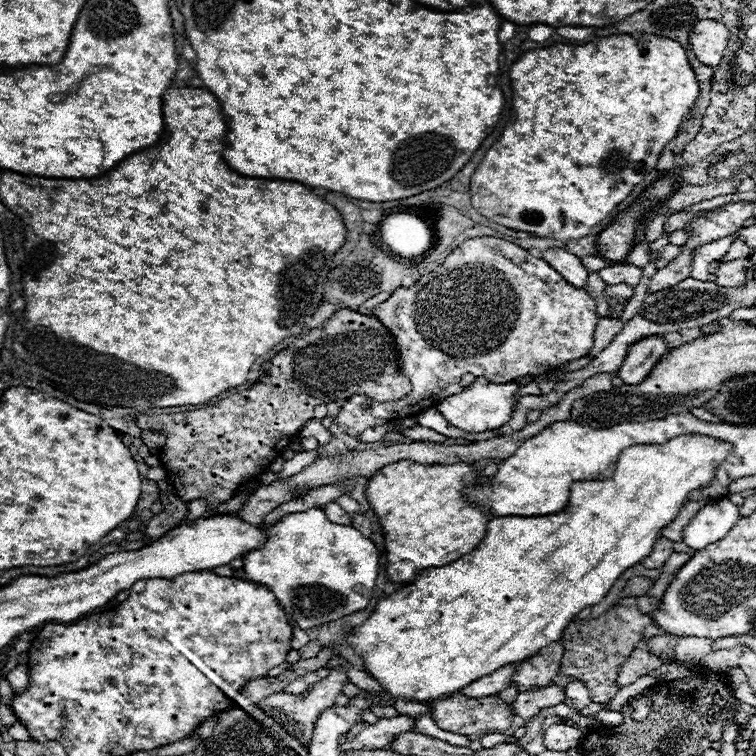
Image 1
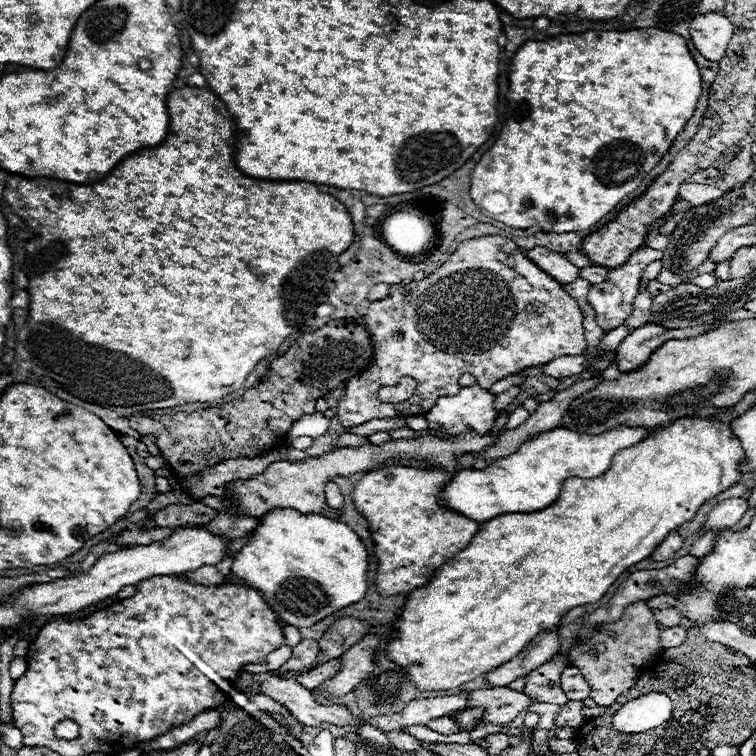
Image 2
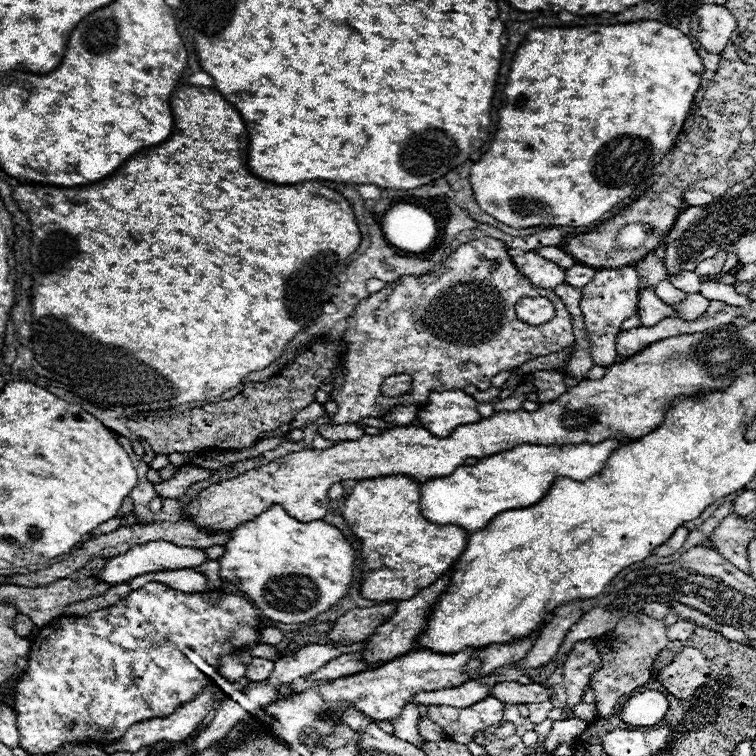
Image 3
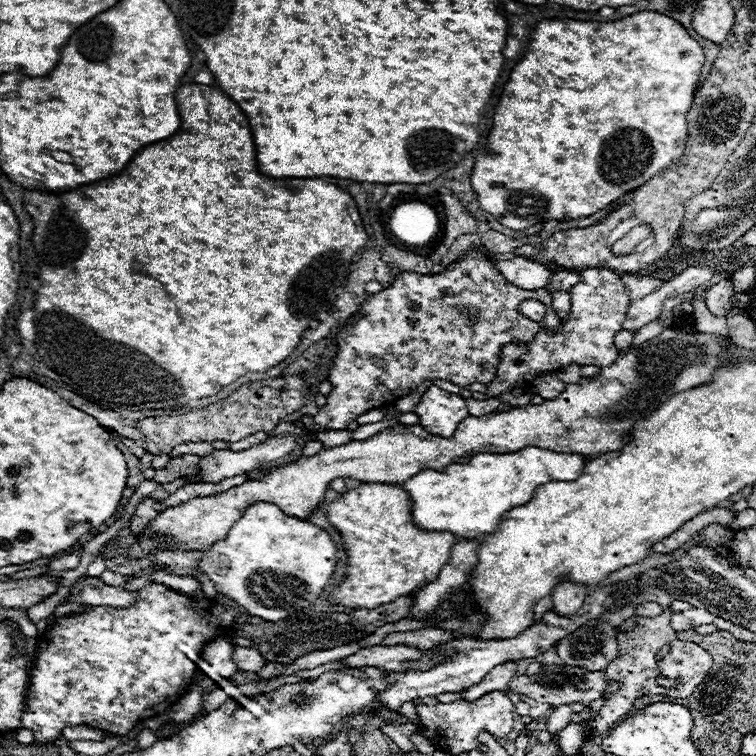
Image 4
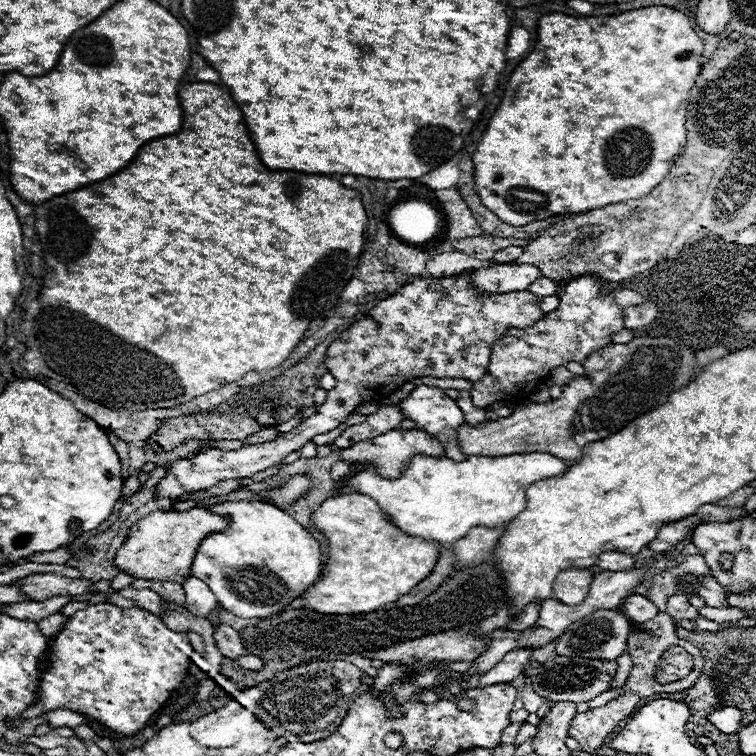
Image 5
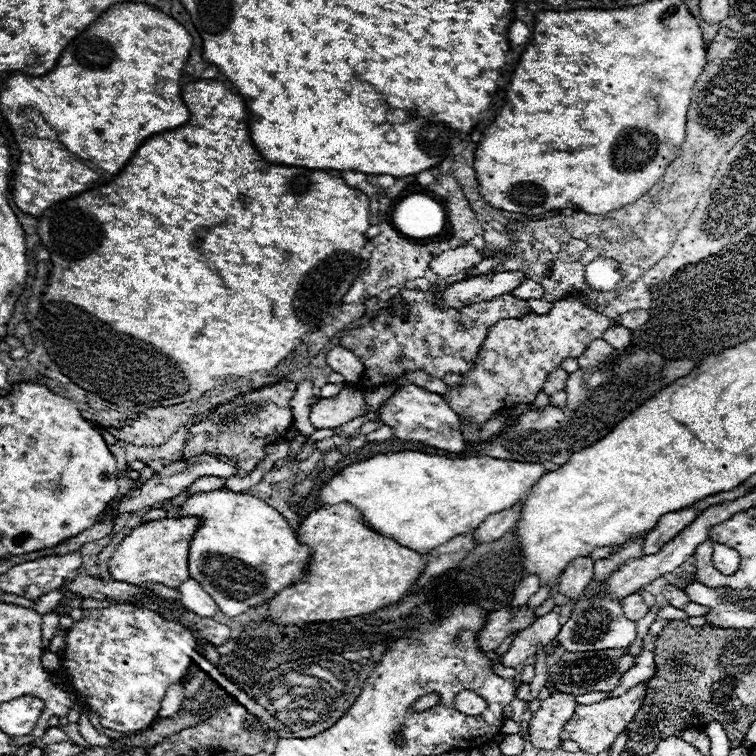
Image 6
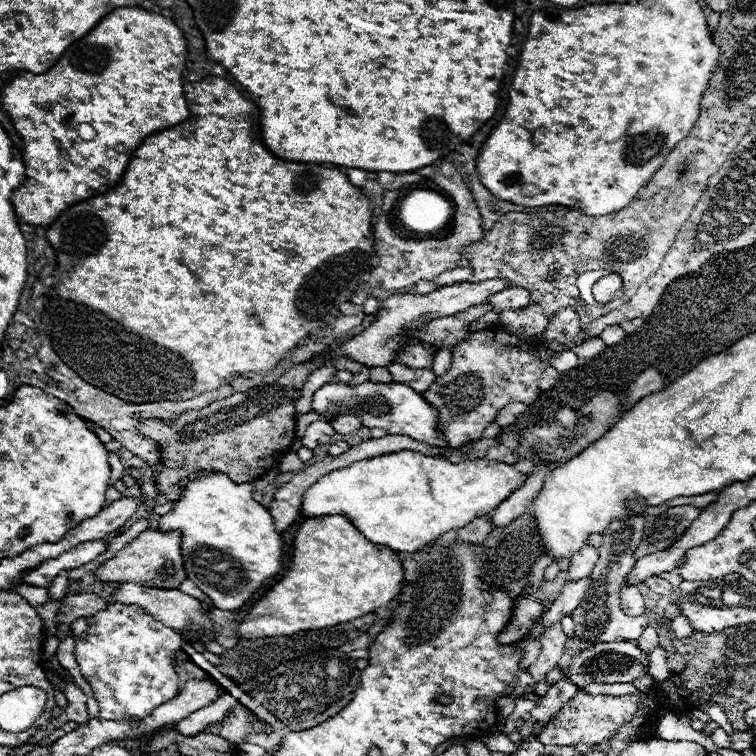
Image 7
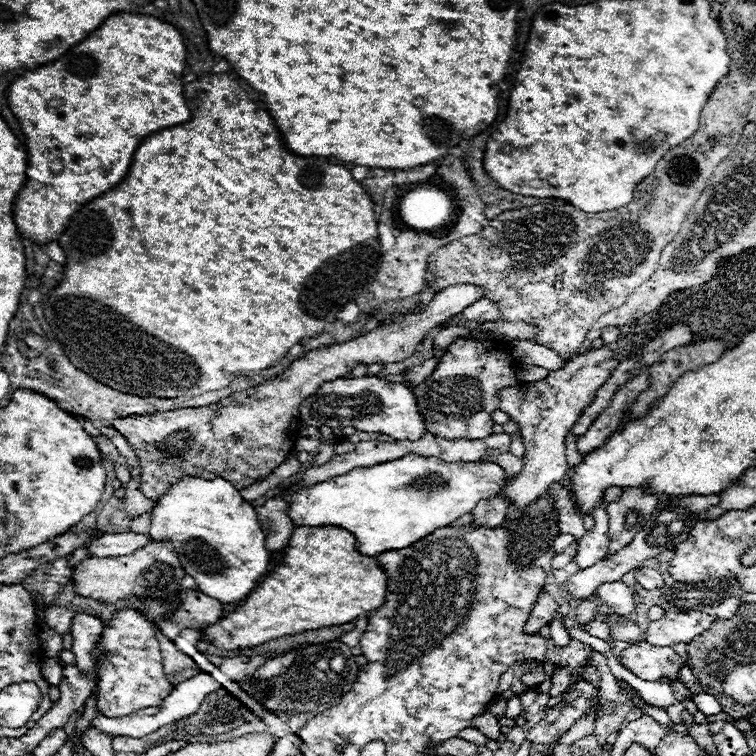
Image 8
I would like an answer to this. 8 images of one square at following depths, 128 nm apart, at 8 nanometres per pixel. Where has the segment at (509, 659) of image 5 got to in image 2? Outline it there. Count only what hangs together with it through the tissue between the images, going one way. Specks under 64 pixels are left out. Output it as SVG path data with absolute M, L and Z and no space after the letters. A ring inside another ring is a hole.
M462 692L458 696L440 696L440 698L424 698L424 700L414 700L408 706L404 706L400 712L394 712L390 716L374 716L362 720L362 724L370 724L382 732L392 732L392 730L404 730L408 726L418 726L418 724L428 724L434 718L440 718L442 714L462 710L466 706L466 696L468 692Z

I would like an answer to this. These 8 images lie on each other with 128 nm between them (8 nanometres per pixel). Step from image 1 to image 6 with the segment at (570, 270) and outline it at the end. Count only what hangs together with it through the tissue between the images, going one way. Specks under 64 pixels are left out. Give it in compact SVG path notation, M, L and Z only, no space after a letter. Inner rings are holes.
M492 272L470 276L466 280L454 282L442 292L442 306L460 308L472 302L486 302L496 296L512 292L526 280L524 272Z

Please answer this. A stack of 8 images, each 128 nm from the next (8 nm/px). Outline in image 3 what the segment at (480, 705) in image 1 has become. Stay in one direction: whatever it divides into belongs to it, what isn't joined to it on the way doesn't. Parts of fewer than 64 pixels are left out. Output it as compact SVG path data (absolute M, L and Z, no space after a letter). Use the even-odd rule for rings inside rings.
M502 682L490 690L492 698L498 698L504 706L512 704L532 704L544 702L552 698L552 690L542 684L518 684L518 682ZM428 718L418 722L418 732L424 740L430 740L430 742L440 742L440 740L446 738L446 734L442 734L442 728L438 728L438 724L434 724Z

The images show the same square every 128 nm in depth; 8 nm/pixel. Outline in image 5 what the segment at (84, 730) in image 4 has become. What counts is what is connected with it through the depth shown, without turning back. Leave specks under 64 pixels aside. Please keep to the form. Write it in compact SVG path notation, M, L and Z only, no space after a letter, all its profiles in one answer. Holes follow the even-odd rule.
M56 710L56 712L50 712L46 716L46 720L58 728L58 726L66 726L66 728L76 728L80 724L86 724L86 718L82 714L76 714L76 712L70 712L70 710Z

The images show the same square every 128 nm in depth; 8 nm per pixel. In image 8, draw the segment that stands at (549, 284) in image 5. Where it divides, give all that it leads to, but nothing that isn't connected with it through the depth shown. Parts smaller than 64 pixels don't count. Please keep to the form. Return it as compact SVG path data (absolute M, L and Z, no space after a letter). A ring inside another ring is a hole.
M482 298L482 300L474 302L472 306L464 308L464 310L462 310L460 314L456 314L452 320L444 322L442 328L452 326L452 324L464 324L466 320L488 320L488 322L492 322L492 320L498 320L500 316L502 316L502 312L500 312L500 308L498 308L498 302L494 302L494 300L490 300L490 298Z

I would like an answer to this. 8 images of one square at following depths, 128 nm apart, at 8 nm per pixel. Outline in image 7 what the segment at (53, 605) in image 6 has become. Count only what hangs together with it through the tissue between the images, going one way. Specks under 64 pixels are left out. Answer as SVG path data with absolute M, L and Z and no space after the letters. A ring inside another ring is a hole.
M62 572L62 574L58 574L54 578L52 586L48 588L48 594L50 594L52 600L62 600L64 594L66 594L66 590L68 590L68 576L66 576L66 572Z

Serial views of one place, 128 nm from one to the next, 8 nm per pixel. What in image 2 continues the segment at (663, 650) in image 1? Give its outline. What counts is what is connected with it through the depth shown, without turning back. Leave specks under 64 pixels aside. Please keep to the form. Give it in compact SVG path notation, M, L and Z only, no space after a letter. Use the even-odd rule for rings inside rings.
M674 626L674 628L666 628L660 632L660 646L662 648L676 648L684 642L686 638L686 630L680 628L680 626Z

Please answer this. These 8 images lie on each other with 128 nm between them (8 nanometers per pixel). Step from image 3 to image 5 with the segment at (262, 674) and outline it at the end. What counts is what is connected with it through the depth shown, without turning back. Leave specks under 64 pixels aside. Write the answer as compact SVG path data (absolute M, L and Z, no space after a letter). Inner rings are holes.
M226 624L216 626L214 640L216 640L216 646L220 648L220 652L222 652L226 658L236 660L238 656L248 656L246 646L244 646L242 640L240 640L240 634L238 634L232 626L226 626Z

